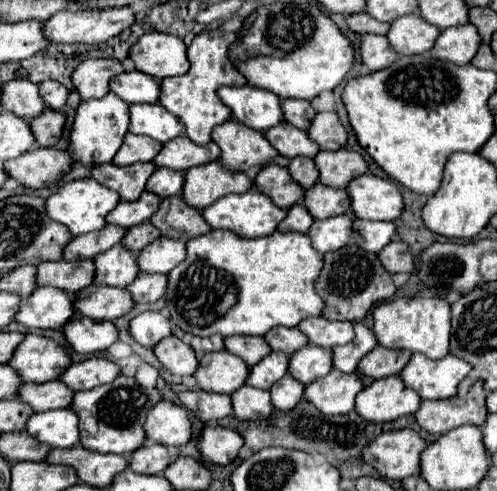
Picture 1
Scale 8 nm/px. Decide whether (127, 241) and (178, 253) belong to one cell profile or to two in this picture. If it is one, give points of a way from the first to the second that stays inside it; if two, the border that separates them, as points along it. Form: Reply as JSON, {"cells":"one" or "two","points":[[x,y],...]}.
{"cells":"two","points":[[136,254],[140,252],[140,250],[143,250],[146,246],[148,246],[148,244],[154,242],[156,238],[160,237]]}

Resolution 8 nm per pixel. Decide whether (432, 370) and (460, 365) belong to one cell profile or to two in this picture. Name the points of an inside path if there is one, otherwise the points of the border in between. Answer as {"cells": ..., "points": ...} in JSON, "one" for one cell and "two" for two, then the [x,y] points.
{"cells":"one","points":[[446,372]]}

